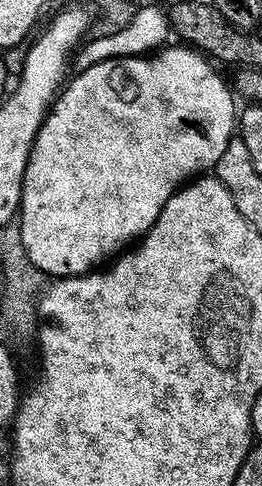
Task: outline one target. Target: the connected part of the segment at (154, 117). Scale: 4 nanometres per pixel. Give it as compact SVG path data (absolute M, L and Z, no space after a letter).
M192 46L171 47L162 47L152 54L119 57L116 60L99 62L90 69L84 70L83 73L74 75L58 91L57 98L53 101L53 107L45 115L45 121L41 124L41 129L29 155L21 187L19 209L19 223L23 234L23 246L27 250L27 258L31 258L31 262L35 262L35 266L39 266L39 270L44 272L46 277L83 276L100 269L106 262L112 261L118 253L128 249L134 241L149 231L149 227L159 218L165 203L174 196L178 188L186 182L192 181L198 174L205 174L216 169L223 150L227 150L227 142L234 139L239 108L233 105L233 92L229 89L228 82L212 68L214 65L204 52L198 51Z

